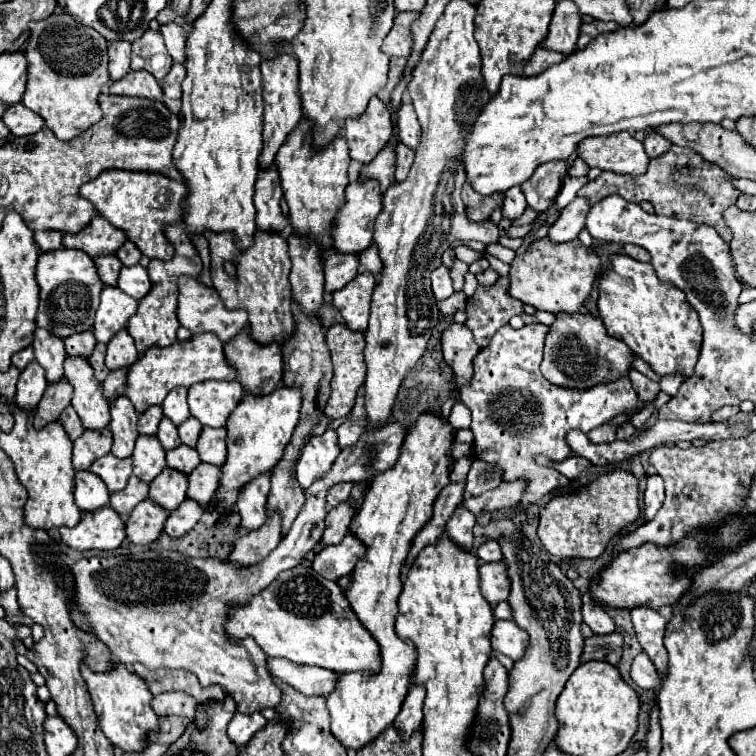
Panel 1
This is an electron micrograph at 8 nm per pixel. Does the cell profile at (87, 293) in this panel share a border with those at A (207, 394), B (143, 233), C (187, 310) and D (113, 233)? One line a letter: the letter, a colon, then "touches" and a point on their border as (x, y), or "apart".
A: apart
B: apart
C: apart
D: touches (86, 253)

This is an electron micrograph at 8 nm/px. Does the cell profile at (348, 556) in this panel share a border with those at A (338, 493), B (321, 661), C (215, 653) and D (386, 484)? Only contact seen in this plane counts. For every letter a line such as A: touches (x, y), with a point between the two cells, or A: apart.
A: apart
B: touches (321, 575)
C: touches (314, 552)
D: touches (364, 551)

